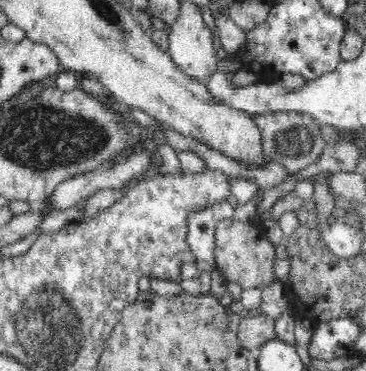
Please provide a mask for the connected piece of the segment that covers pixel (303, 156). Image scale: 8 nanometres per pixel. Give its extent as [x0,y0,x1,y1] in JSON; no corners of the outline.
[253,111,329,175]

